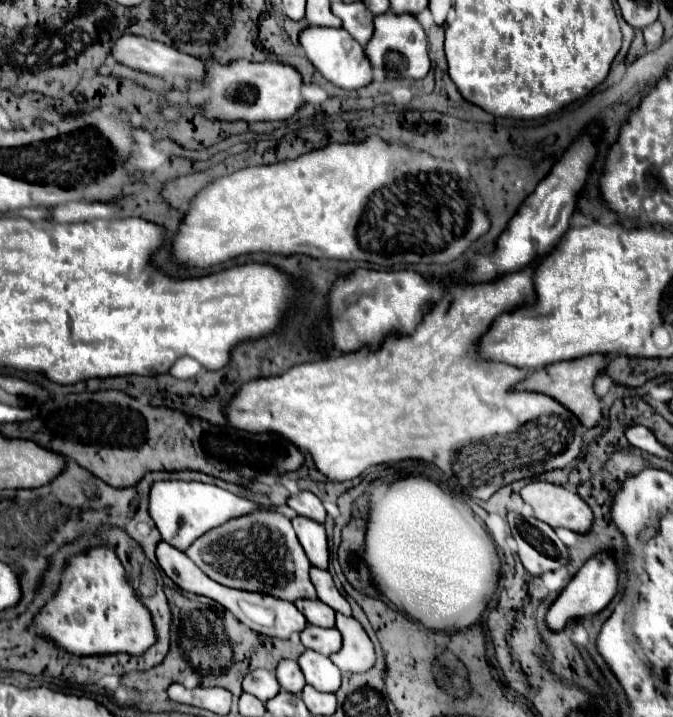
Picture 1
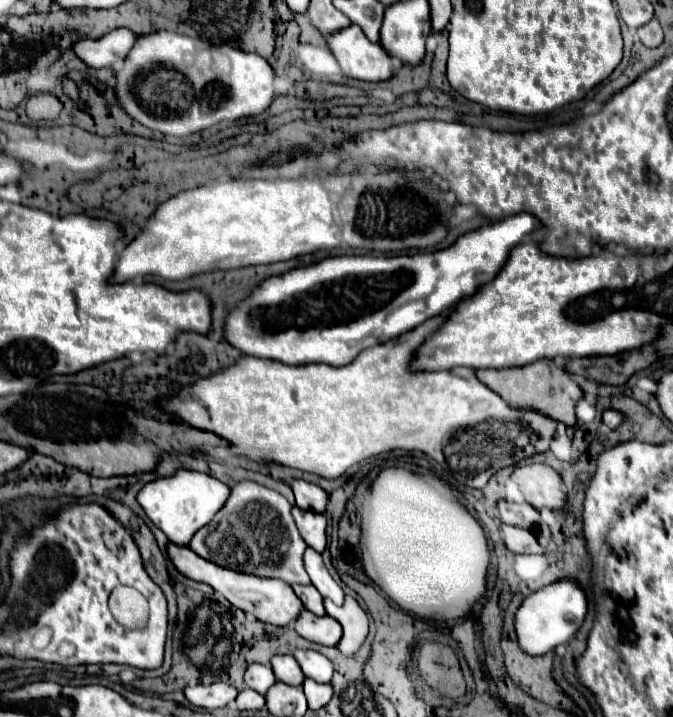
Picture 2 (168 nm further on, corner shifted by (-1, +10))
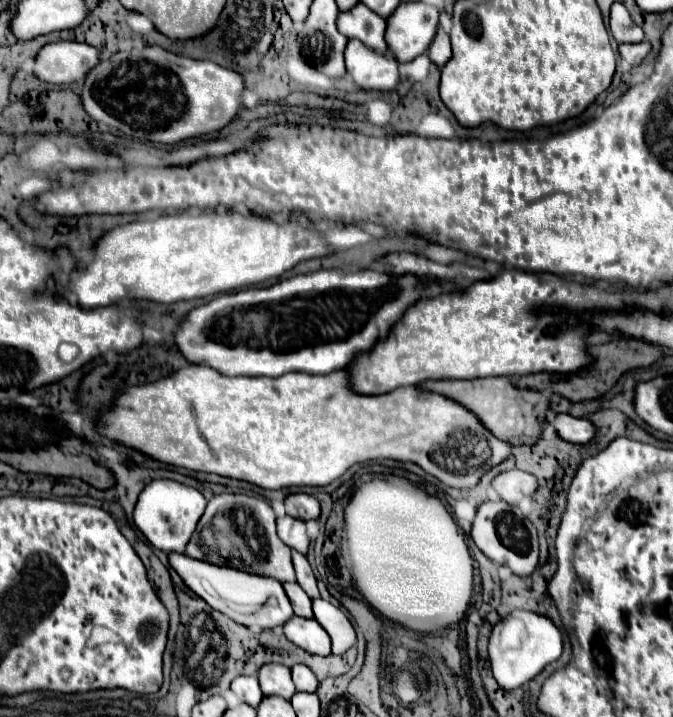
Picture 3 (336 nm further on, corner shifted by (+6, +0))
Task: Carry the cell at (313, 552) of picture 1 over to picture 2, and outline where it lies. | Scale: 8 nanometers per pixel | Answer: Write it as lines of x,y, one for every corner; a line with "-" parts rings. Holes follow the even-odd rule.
298,506
292,508
292,516
296,520
298,532
304,542
316,552
324,552
326,548
326,518
324,514
316,514
312,510
302,510

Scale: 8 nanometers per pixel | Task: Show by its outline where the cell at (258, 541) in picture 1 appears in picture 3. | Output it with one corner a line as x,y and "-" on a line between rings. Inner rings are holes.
219,494
213,496
207,504
203,522
197,526
195,536
189,540
185,548
185,556
195,560
203,560
215,566
229,566
247,574
259,574
275,578
277,582
297,582
291,548
281,542
275,526
275,512
269,502
261,498
253,498
247,494
-
217,514
227,514
225,518
217,518

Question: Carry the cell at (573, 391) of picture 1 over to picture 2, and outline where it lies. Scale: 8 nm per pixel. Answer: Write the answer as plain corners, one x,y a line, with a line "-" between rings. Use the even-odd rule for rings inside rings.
536,360
522,368
502,368
502,370
476,370
476,376
482,384
502,396
516,410
532,410
554,418
564,426
576,424
574,406
582,398
582,390
570,380
570,374
564,370
564,360

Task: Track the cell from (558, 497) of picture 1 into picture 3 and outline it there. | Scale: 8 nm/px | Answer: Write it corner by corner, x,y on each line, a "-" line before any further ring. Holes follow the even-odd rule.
523,470
501,472
491,484
497,490
497,494
501,496
501,500
505,500
507,504
513,504
513,506
519,504
527,496
531,498
539,488
537,478

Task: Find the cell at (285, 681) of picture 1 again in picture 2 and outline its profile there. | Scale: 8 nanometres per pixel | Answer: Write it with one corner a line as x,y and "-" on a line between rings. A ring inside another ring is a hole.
274,656
272,670
276,674
276,680
280,680
284,684
302,686
302,682
304,682
304,674
294,656

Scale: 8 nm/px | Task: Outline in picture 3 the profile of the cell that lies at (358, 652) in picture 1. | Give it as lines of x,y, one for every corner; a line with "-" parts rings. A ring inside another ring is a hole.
313,600
315,620
325,628
333,642
333,654
345,654
357,642
357,634
349,618
327,600

